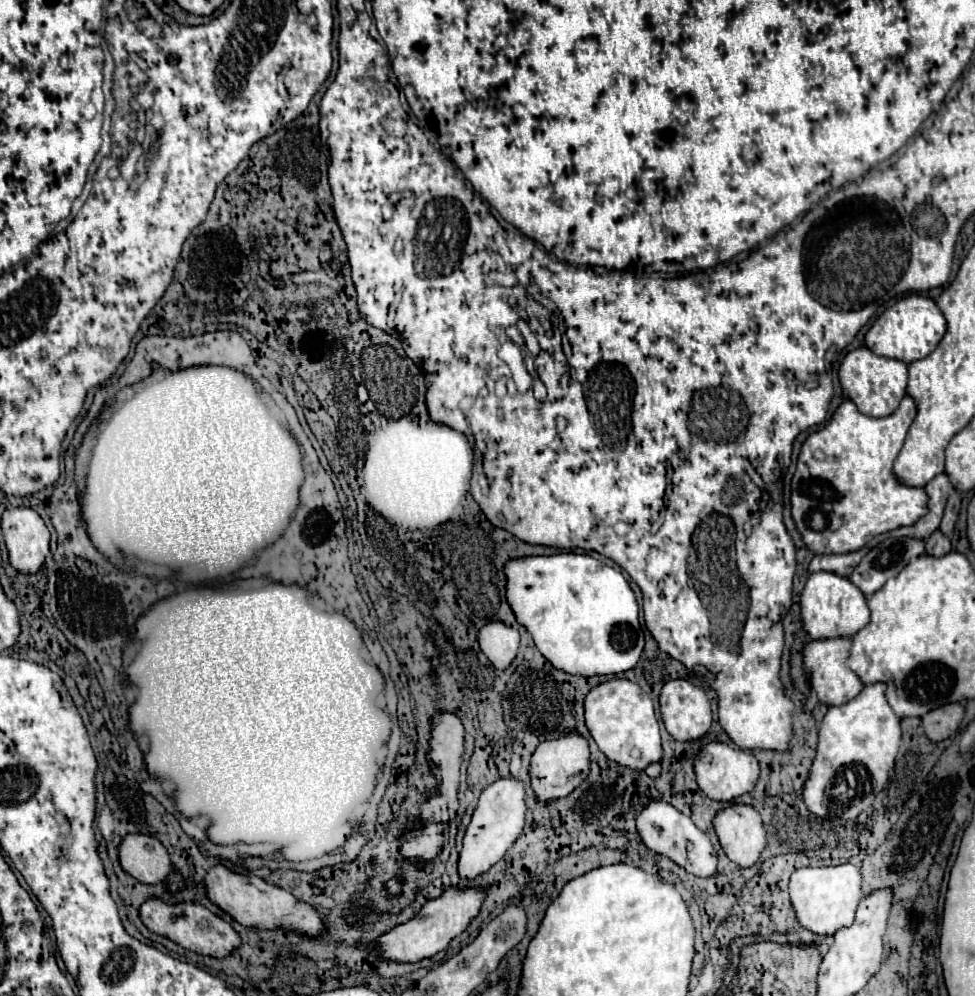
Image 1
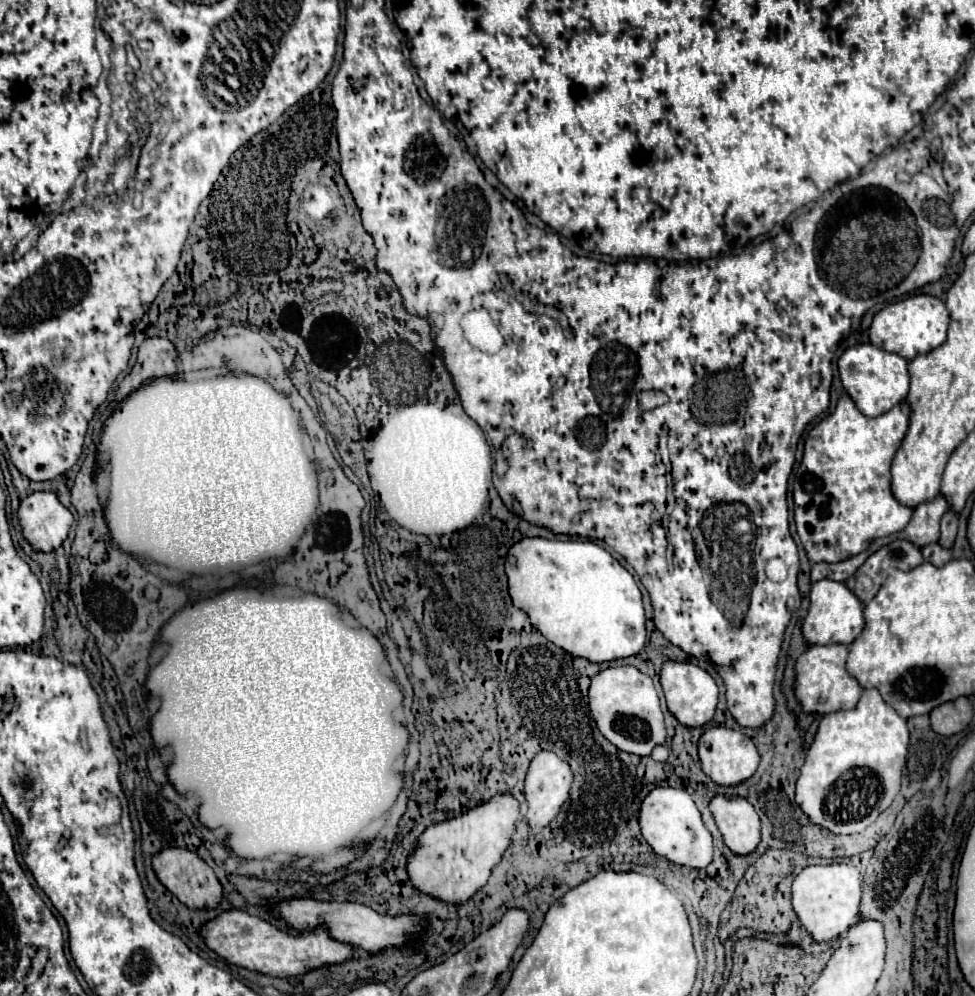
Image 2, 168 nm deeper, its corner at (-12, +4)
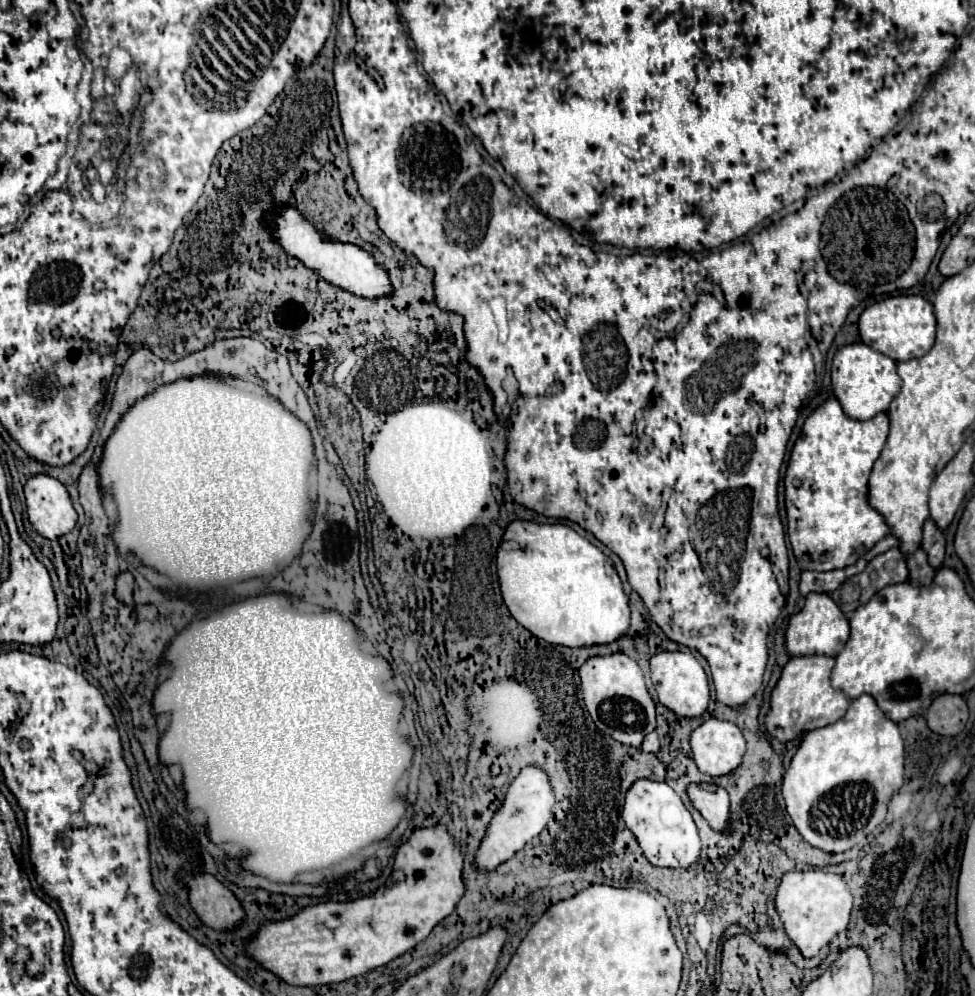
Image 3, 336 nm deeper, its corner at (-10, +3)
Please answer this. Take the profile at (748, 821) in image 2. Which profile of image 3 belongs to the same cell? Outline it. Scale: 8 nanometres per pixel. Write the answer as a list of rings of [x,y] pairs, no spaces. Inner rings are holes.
[[[688,784],[688,798],[692,806],[704,816],[704,820],[718,832],[728,826],[730,800],[728,792],[716,784]]]

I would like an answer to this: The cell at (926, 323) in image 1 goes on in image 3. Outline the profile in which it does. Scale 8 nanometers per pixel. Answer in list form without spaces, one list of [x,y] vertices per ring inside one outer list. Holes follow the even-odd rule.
[[[890,296],[870,304],[858,318],[860,338],[872,350],[890,356],[894,362],[924,356],[936,338],[936,318],[932,304],[922,296]]]

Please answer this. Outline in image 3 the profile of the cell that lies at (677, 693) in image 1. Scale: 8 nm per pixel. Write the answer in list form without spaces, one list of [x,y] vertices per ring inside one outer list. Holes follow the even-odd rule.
[[[658,652],[650,658],[650,678],[656,688],[658,700],[678,716],[700,716],[708,708],[710,700],[710,686],[704,668],[692,654],[684,652]]]

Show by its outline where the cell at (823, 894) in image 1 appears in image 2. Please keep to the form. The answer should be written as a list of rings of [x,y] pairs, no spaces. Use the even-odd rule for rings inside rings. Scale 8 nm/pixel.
[[[848,863],[804,867],[792,883],[794,911],[802,927],[820,943],[846,935],[850,925],[858,923],[860,899],[862,899],[862,875],[854,865]]]

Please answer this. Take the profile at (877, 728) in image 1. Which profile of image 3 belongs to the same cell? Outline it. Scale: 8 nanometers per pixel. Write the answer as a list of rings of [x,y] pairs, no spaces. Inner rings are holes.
[[[862,694],[860,698],[852,700],[852,704],[850,704],[850,708],[848,708],[848,712],[846,712],[844,718],[840,718],[838,722],[834,722],[830,726],[824,726],[824,728],[818,728],[818,730],[812,730],[808,734],[804,734],[804,738],[802,738],[802,742],[800,742],[800,746],[798,746],[798,750],[796,750],[790,766],[788,766],[788,770],[784,772],[782,796],[784,796],[784,802],[786,802],[786,812],[792,818],[792,824],[796,826],[796,830],[800,832],[800,836],[812,848],[818,848],[818,850],[822,850],[826,854],[838,854],[838,852],[846,852],[846,850],[854,848],[856,844],[860,844],[878,824],[884,822],[886,810],[888,810],[888,802],[890,802],[892,794],[902,788],[902,784],[904,784],[904,740],[902,740],[902,736],[898,732],[898,726],[880,712],[880,708],[876,706],[876,700],[872,696]]]

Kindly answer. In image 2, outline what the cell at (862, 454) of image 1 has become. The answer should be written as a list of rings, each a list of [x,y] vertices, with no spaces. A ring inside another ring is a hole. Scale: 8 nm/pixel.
[[[842,395],[836,411],[822,419],[806,437],[804,445],[804,459],[800,463],[800,469],[794,479],[794,521],[796,531],[806,547],[810,563],[836,563],[846,557],[858,555],[878,537],[886,537],[892,533],[898,533],[906,527],[910,521],[914,509],[908,505],[902,505],[892,495],[892,459],[896,451],[902,445],[902,439],[908,433],[912,407],[908,401],[898,403],[888,413],[878,417],[866,417],[858,411],[854,401],[848,395]],[[820,453],[826,455],[824,461],[820,461]]]

